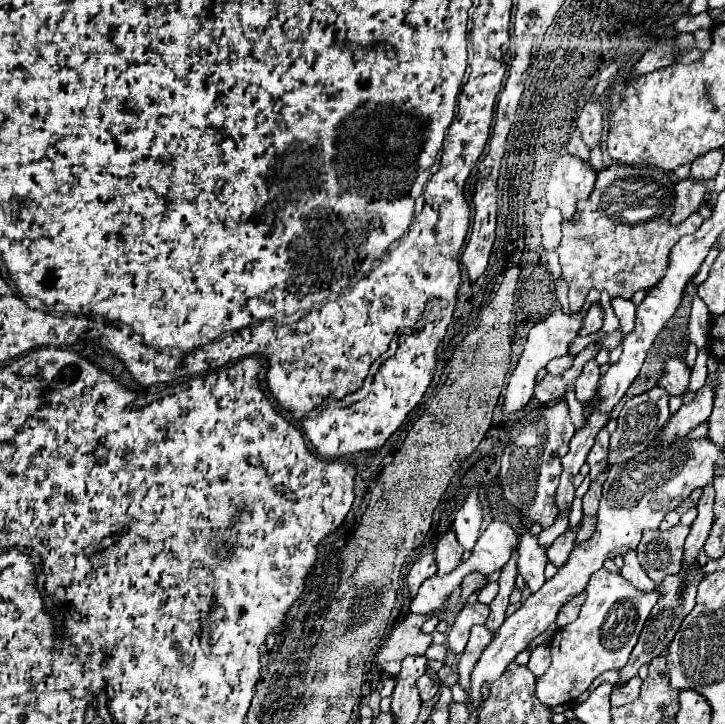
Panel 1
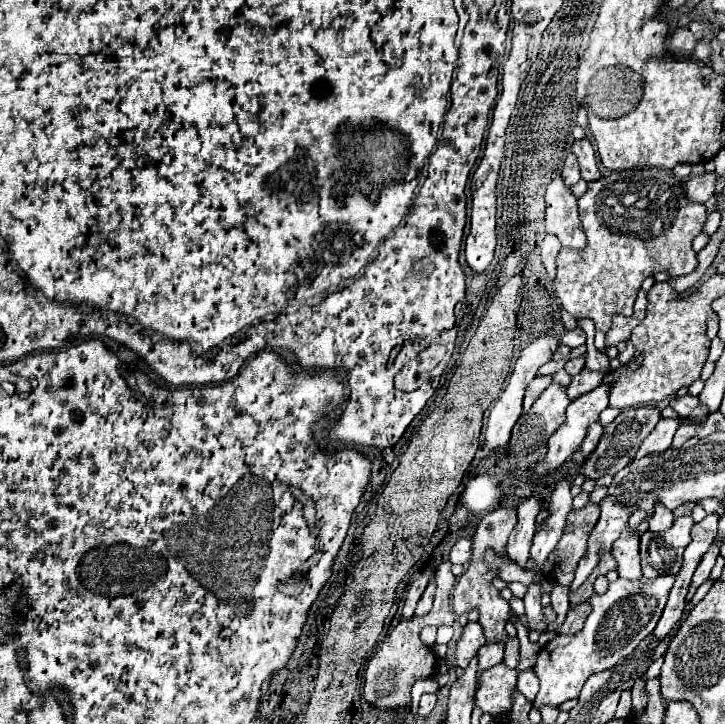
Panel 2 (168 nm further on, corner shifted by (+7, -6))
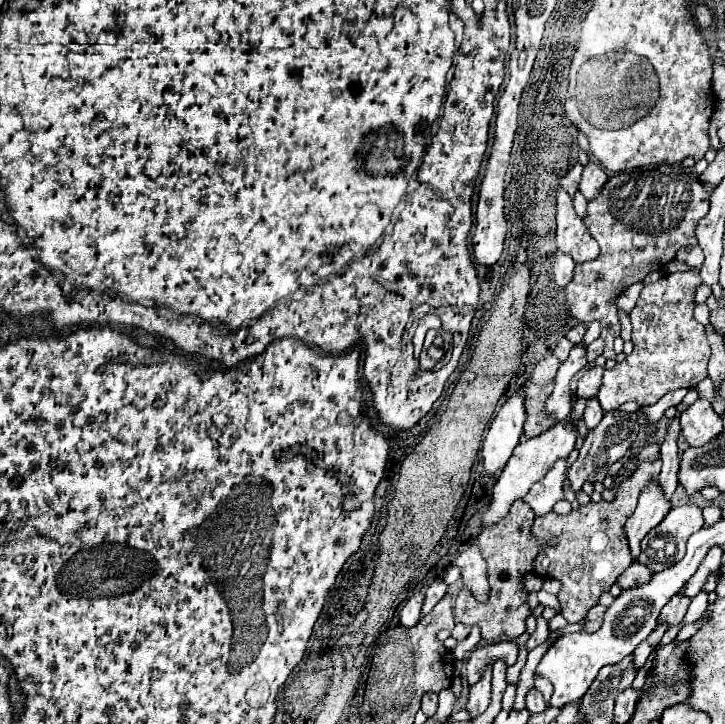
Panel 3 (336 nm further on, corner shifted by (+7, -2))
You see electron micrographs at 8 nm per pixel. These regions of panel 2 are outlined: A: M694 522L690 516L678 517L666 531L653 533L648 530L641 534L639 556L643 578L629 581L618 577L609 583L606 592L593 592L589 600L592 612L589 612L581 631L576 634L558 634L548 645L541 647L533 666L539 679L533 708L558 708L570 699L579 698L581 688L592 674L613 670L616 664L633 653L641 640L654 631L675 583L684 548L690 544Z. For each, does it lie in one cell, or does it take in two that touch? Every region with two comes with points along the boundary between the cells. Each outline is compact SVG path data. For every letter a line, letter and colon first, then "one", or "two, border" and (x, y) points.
A: two, border (674, 576), (672, 574), (662, 574), (653, 578), (643, 578)

